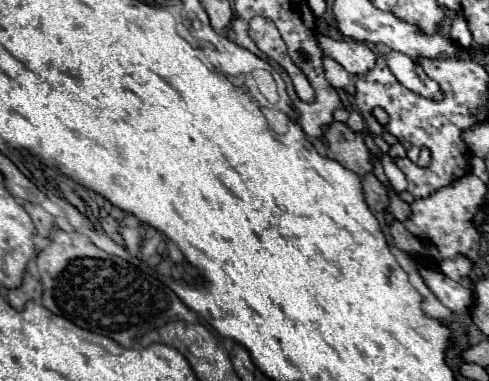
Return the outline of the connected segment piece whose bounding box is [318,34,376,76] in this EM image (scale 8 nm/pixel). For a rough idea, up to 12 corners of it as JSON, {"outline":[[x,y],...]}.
{"outline":[[318,34],[326,56],[354,76],[366,74],[376,56],[366,44]]}

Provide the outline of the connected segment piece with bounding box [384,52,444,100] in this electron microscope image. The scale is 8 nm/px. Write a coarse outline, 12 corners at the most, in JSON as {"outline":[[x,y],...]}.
{"outline":[[400,52],[386,58],[406,88],[430,100],[442,100],[440,86],[414,58]]}

